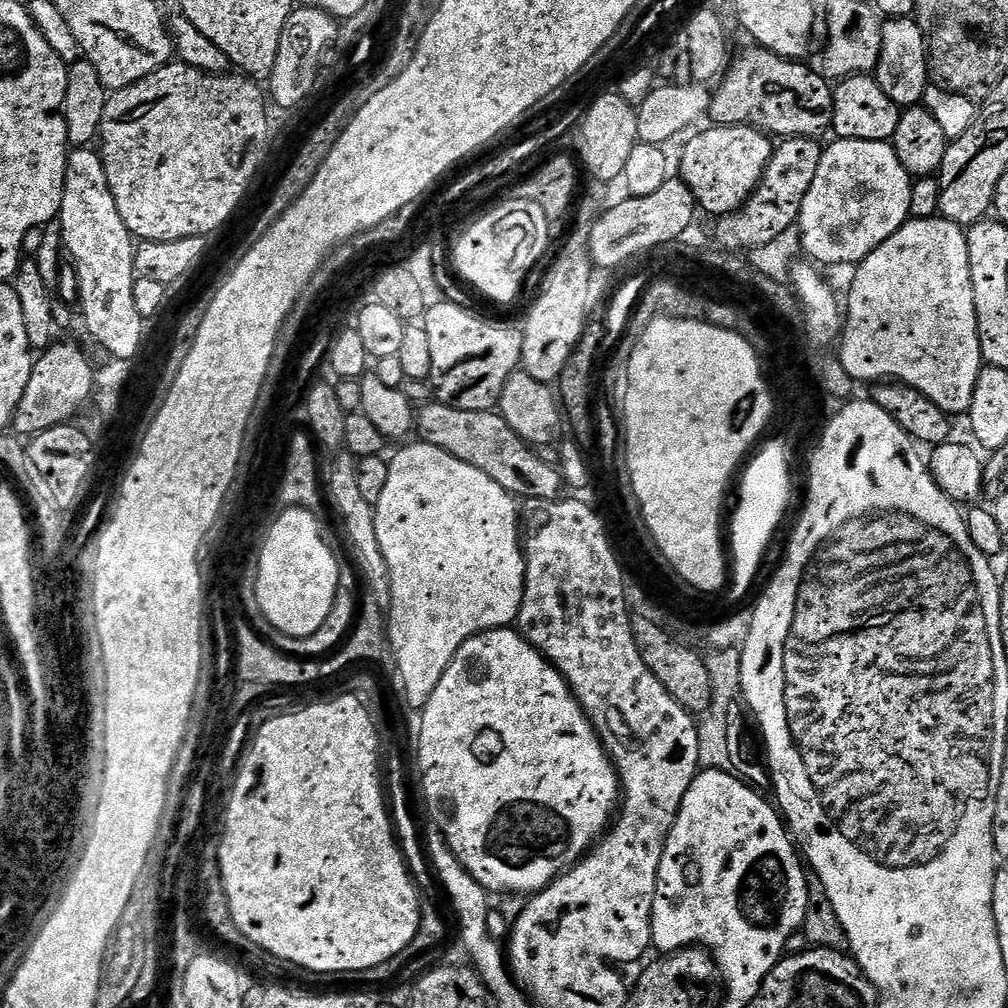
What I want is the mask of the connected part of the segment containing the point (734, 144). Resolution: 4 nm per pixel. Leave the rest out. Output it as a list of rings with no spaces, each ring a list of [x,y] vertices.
[[[747,124],[708,126],[705,132],[687,137],[688,145],[680,156],[679,179],[685,180],[697,205],[712,218],[736,212],[752,196],[772,158],[774,144],[759,128]]]

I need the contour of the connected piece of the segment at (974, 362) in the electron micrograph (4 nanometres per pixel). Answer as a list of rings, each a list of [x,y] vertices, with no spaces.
[[[943,218],[909,219],[882,246],[861,260],[855,272],[848,300],[846,296],[846,319],[838,341],[838,357],[850,378],[856,382],[889,380],[909,384],[914,390],[922,390],[943,412],[967,413],[982,367],[967,231]]]

